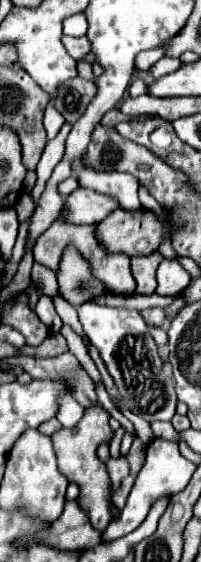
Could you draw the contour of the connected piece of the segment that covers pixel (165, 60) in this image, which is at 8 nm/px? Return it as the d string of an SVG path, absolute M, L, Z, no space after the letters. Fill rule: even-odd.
M162 57L158 63L152 65L150 71L152 71L154 77L160 77L160 75L166 75L166 73L176 71L180 65L182 65L182 63L180 63L180 59L176 59L176 57Z

